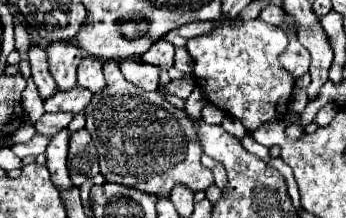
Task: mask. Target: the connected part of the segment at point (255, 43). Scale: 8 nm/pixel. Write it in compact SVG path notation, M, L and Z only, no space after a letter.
M260 18L240 22L240 26L218 26L206 36L188 40L186 50L194 62L194 78L208 100L224 114L238 118L248 130L264 122L284 120L290 112L294 78L280 66L280 54L288 46L288 36Z

